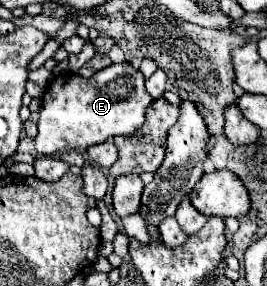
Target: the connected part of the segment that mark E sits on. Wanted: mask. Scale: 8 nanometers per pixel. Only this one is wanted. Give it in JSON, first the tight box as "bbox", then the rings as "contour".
{"bbox":[36,62,152,156],"contour":[[[120,62],[120,64],[110,64],[104,70],[98,70],[90,78],[82,78],[80,74],[60,74],[54,78],[46,94],[42,98],[42,108],[40,108],[40,120],[38,120],[38,136],[36,136],[36,150],[40,156],[56,156],[58,152],[68,152],[68,150],[84,150],[92,144],[102,144],[108,138],[114,136],[134,136],[136,130],[140,130],[146,122],[146,110],[152,102],[152,96],[146,90],[146,78],[140,72],[138,66],[132,62]]]}

